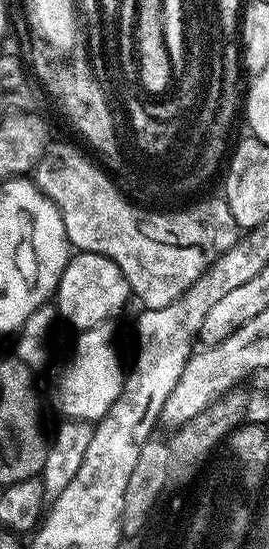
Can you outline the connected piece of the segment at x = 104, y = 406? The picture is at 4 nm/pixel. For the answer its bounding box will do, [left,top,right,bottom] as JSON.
[59,321,125,424]

